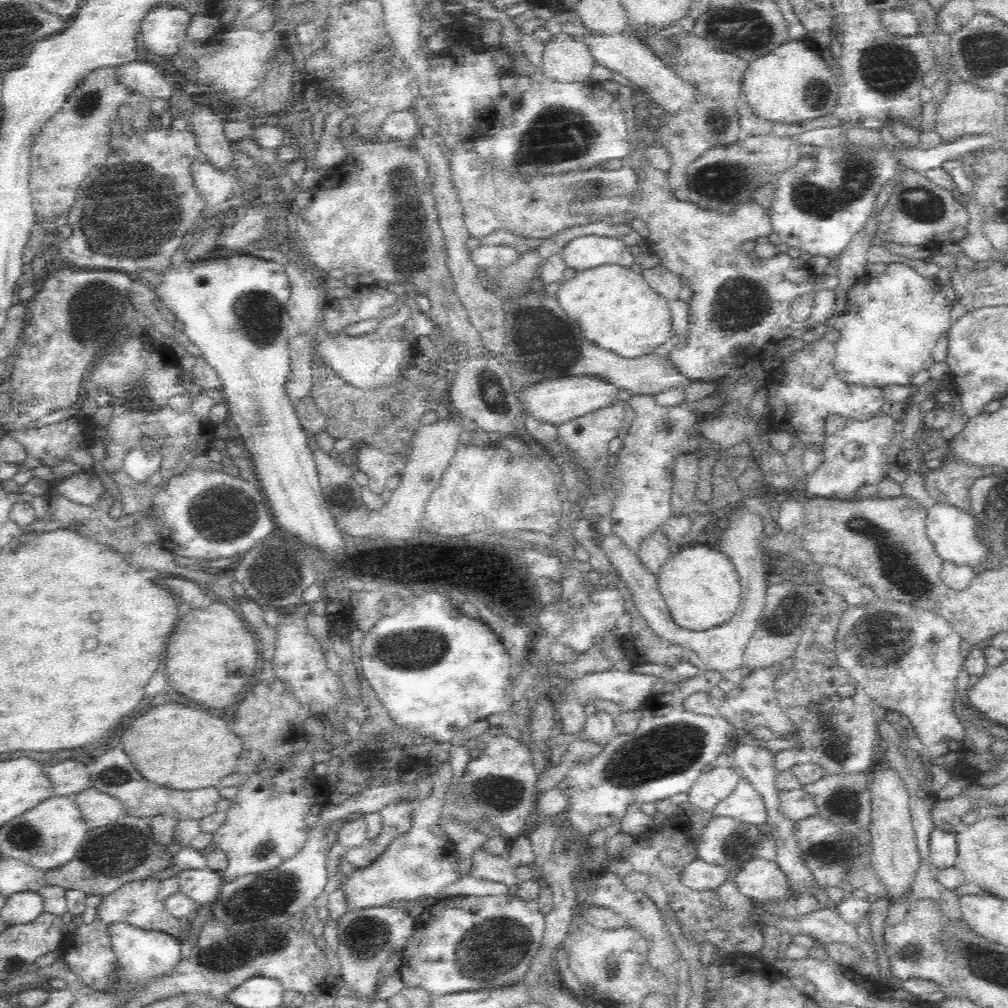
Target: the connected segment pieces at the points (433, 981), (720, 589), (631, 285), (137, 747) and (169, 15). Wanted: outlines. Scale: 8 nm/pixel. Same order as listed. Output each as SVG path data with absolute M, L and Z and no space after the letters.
M516 893L498 894L498 896L466 896L466 898L446 898L434 906L428 908L428 918L420 922L420 926L414 929L414 934L408 937L408 942L404 946L401 955L401 965L399 973L405 986L420 987L428 991L433 997L442 994L462 993L464 990L480 990L480 988L500 988L514 986L524 981L524 976L528 970L530 960L536 956L540 948L545 931L545 915L540 911L537 899L522 900Z
M685 543L657 575L658 589L671 618L682 629L699 632L729 622L741 602L740 578L726 554L708 546Z
M602 265L577 271L574 277L560 282L556 297L560 307L574 322L578 322L579 328L582 328L582 334L588 340L592 340L596 346L606 348L619 357L631 359L652 354L656 347L668 338L674 337L668 300L660 298L658 293L654 294L648 286L649 284L644 282L643 275L635 273L630 268L620 265Z
M162 704L142 714L122 736L124 752L148 782L174 790L216 786L218 778L234 772L242 740L228 730L226 720L184 704Z
M160 4L154 7L141 22L144 46L160 56L172 56L182 48L191 14L186 10Z

